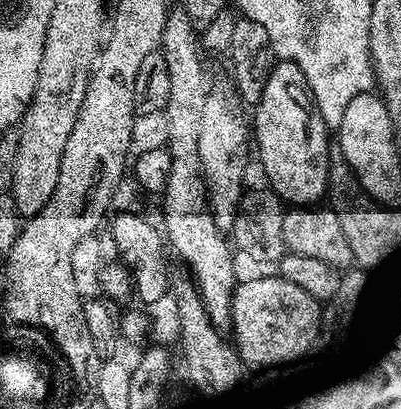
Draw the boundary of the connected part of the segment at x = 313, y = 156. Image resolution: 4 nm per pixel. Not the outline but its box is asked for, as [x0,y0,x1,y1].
[252,59,328,203]

